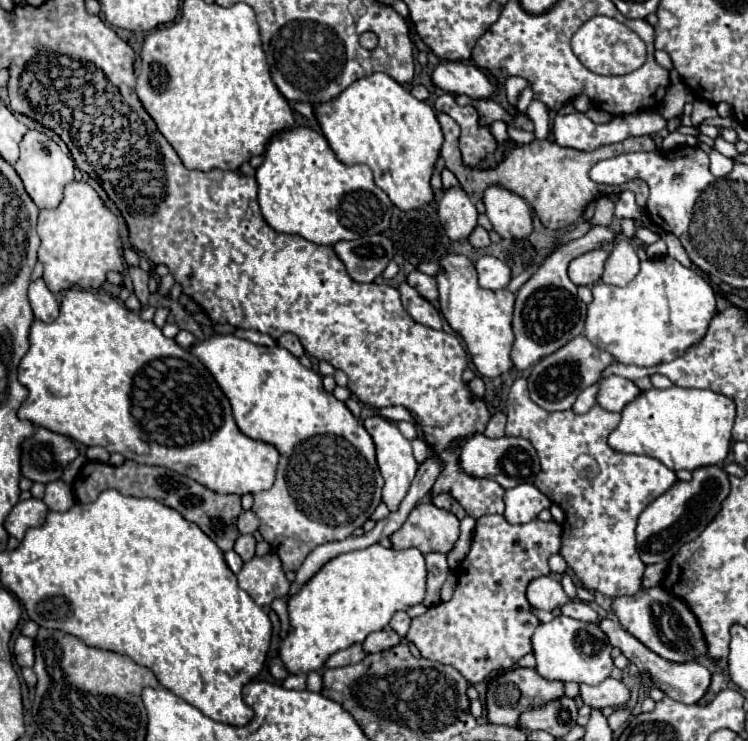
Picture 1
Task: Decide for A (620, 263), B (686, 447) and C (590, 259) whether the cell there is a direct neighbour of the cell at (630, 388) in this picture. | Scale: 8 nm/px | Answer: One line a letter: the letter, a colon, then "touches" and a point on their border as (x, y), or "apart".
A: apart
B: touches (631, 402)
C: apart

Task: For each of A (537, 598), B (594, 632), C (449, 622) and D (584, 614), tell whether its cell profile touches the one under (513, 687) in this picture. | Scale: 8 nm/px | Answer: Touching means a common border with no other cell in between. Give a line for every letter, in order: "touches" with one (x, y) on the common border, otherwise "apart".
A: apart
B: touches (546, 678)
C: touches (502, 673)
D: apart

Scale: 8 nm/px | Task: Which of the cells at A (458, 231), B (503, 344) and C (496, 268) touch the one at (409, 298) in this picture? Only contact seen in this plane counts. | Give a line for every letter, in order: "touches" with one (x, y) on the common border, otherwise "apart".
A: apart
B: touches (441, 315)
C: apart

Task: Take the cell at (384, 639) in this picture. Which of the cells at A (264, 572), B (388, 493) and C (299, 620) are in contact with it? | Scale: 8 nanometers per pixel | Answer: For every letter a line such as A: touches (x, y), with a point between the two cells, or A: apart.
A: apart
B: apart
C: touches (373, 632)

